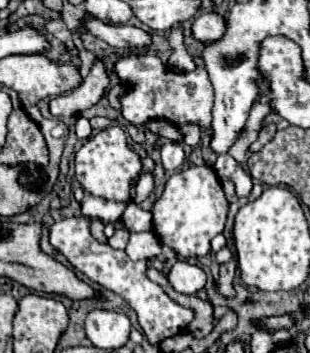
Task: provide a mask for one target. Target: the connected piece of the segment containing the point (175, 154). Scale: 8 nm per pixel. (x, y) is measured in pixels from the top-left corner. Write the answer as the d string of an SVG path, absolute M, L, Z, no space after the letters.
M168 142L161 147L161 164L166 171L174 171L185 160L183 148L177 142Z

